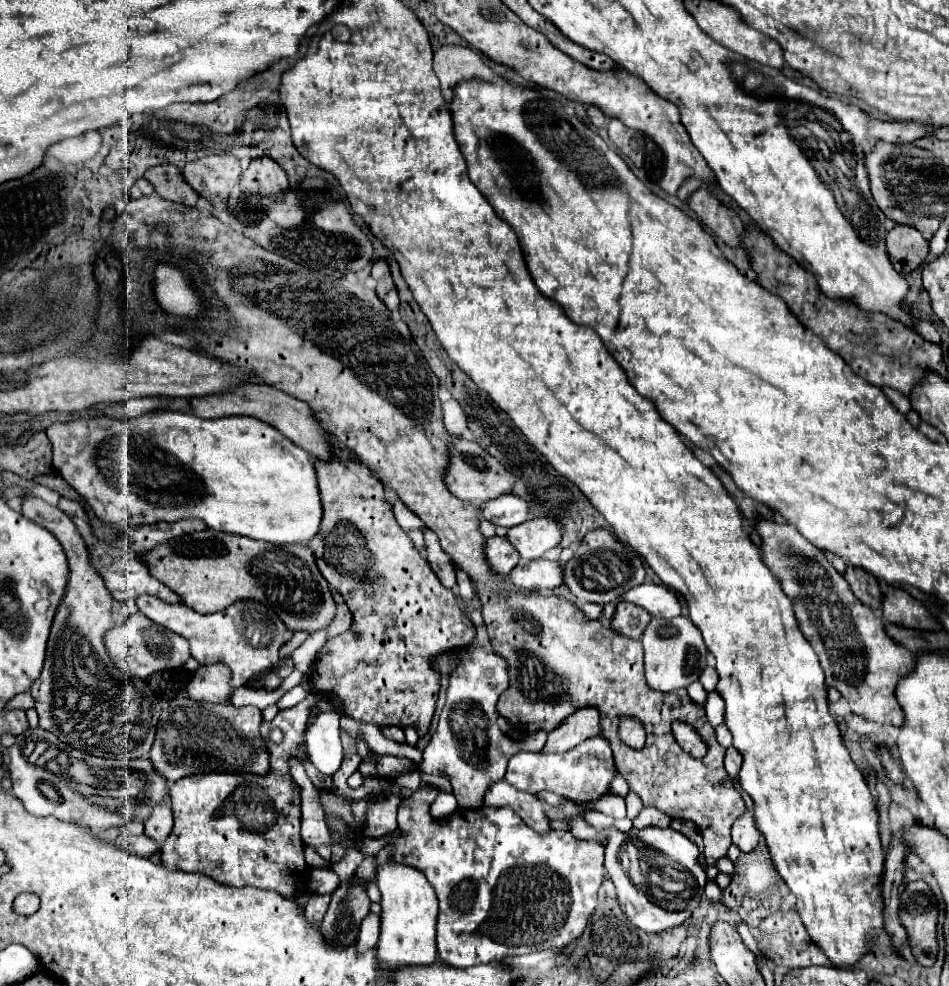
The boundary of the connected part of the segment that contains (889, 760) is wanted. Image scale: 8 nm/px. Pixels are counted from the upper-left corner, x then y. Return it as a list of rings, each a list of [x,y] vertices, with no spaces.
[[[880,748],[880,754],[882,754],[882,762],[884,762],[884,774],[886,774],[890,780],[898,782],[898,784],[904,782],[904,772],[902,772],[900,764],[894,762],[892,754],[890,754],[888,750],[884,750],[884,748]]]

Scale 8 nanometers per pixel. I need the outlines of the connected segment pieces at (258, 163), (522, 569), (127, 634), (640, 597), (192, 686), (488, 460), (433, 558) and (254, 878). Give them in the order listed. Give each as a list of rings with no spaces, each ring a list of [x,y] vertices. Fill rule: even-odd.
[[[256,158],[240,178],[242,192],[272,196],[278,190],[288,188],[286,172],[272,158]]]
[[[552,560],[520,562],[506,578],[508,582],[520,588],[552,594],[556,588],[564,584],[564,568],[560,566],[560,562],[552,562]]]
[[[140,612],[132,614],[124,624],[118,624],[116,628],[112,628],[104,636],[104,642],[106,642],[108,654],[114,660],[114,664],[120,670],[124,670],[128,674],[134,674],[138,678],[148,678],[154,672],[182,668],[188,662],[188,658],[190,658],[190,650],[188,650],[188,640],[186,638],[180,638],[180,634],[154,624],[150,618],[146,618]]]
[[[640,584],[628,590],[620,600],[642,606],[654,618],[674,618],[680,614],[680,604],[676,594],[670,588],[658,584]]]
[[[210,664],[200,666],[192,680],[186,686],[186,692],[192,700],[198,702],[212,702],[212,704],[226,704],[234,688],[230,686],[230,668],[224,664]]]
[[[458,438],[452,444],[452,454],[450,454],[450,468],[446,474],[446,484],[452,494],[456,494],[460,500],[468,502],[488,502],[498,496],[510,494],[514,488],[514,474],[510,474],[496,458],[492,458],[488,452],[482,450],[476,442],[470,442],[468,438]]]
[[[426,530],[424,538],[426,538],[426,550],[428,550],[426,558],[432,566],[432,570],[436,572],[438,580],[446,588],[454,588],[456,586],[456,572],[454,572],[452,560],[448,558],[448,554],[444,554],[444,550],[442,550],[442,546],[440,546],[440,542],[432,530]]]
[[[316,692],[308,694],[304,702],[300,702],[294,708],[280,710],[278,716],[272,722],[262,722],[260,730],[266,738],[266,744],[270,748],[270,764],[272,770],[266,776],[252,776],[252,774],[192,774],[186,778],[180,778],[170,788],[170,800],[172,800],[172,812],[174,812],[174,828],[168,836],[166,844],[162,846],[162,864],[184,870],[184,872],[200,872],[210,878],[214,878],[220,884],[228,886],[256,886],[266,890],[276,890],[286,898],[298,896],[298,886],[302,888],[308,884],[310,878],[310,866],[304,860],[304,842],[300,836],[300,794],[292,786],[290,766],[288,760],[294,754],[302,762],[302,734],[306,728],[306,720],[310,714],[310,708],[318,702]],[[282,730],[284,738],[280,744],[270,744],[268,732]]]

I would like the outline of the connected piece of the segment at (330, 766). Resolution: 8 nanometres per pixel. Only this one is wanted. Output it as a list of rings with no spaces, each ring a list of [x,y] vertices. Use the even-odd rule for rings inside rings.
[[[322,712],[322,720],[314,718],[306,730],[306,744],[314,766],[322,774],[330,774],[330,776],[340,770],[346,754],[340,742],[338,720],[340,720],[338,712]]]

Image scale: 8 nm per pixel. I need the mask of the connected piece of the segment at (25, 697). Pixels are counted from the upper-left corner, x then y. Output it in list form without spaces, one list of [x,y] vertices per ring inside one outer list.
[[[18,694],[6,704],[6,710],[28,710],[28,708],[34,708],[34,700],[30,694]]]

